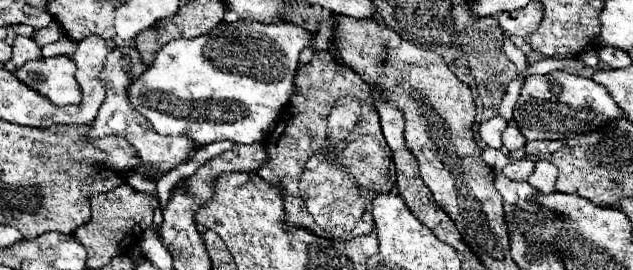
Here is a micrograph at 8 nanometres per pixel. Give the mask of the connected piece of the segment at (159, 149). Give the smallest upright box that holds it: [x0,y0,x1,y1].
[83,46,195,174]

